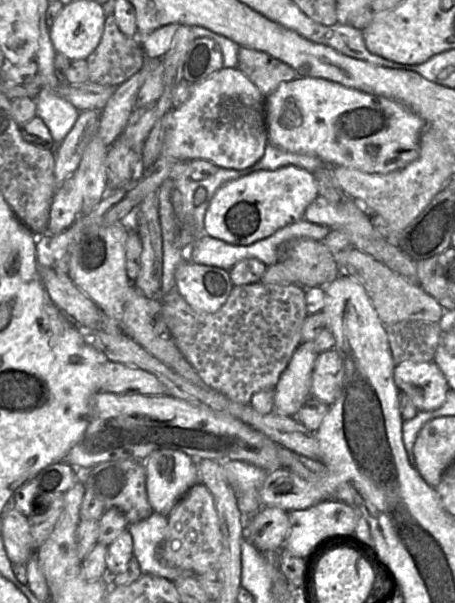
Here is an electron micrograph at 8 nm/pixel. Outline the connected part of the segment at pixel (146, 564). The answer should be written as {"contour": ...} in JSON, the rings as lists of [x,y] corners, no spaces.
{"contour":[[[154,512],[148,518],[129,525],[133,539],[133,556],[138,560],[142,574],[164,577],[173,583],[183,577],[195,576],[186,569],[162,565],[155,556],[155,548],[165,540],[168,517]]]}

